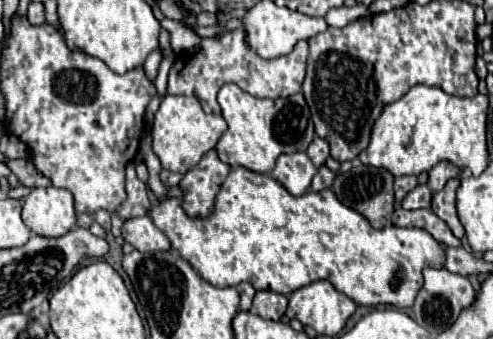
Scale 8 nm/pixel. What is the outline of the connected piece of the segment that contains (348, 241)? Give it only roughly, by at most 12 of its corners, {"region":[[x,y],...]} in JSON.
{"region":[[237,166],[149,216],[215,286],[413,306],[443,246]]}

